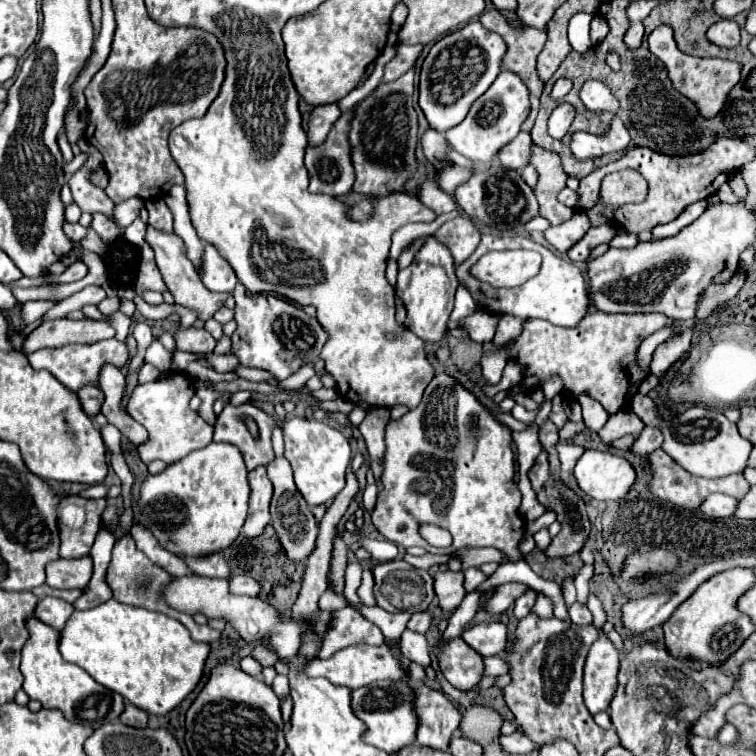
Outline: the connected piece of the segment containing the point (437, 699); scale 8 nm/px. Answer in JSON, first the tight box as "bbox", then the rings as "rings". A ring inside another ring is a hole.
{"bbox":[415,685,461,751],"rings":[[[415,685],[415,711],[419,715],[417,743],[445,751],[453,731],[461,723],[461,713],[443,691],[429,685]]]}

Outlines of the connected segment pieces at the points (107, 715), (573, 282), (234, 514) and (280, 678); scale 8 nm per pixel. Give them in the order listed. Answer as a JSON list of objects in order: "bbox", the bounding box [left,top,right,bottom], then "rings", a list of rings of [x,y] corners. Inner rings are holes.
[{"bbox":[21,617,125,729],"rings":[[[29,617],[27,629],[29,629],[29,639],[21,651],[21,673],[25,677],[23,689],[29,695],[29,699],[41,701],[41,705],[47,709],[61,709],[65,719],[79,725],[89,725],[93,729],[117,721],[119,715],[123,713],[125,699],[119,693],[99,685],[81,667],[67,663],[61,657],[57,649],[59,631],[53,631],[37,617]]]},{"bbox":[457,235,589,327],"rings":[[[483,235],[481,237],[481,243],[479,247],[473,251],[473,255],[469,259],[465,259],[459,267],[457,267],[457,279],[469,289],[469,293],[473,295],[475,303],[479,309],[485,309],[489,313],[495,313],[495,315],[515,315],[515,317],[521,317],[521,319],[533,319],[533,317],[539,317],[539,319],[545,319],[545,321],[551,321],[553,325],[561,325],[561,327],[575,327],[587,313],[587,307],[589,307],[589,297],[587,297],[587,285],[585,285],[585,277],[583,277],[583,271],[567,261],[567,259],[561,259],[557,257],[551,249],[535,243],[533,239],[527,239],[527,237],[519,237],[519,235]],[[487,249],[535,249],[543,255],[543,263],[541,263],[541,271],[525,281],[523,285],[519,287],[511,287],[511,289],[491,289],[491,285],[485,285],[485,283],[479,283],[475,277],[469,275],[469,269],[471,265],[483,257],[487,253]]]},{"bbox":[139,443,249,555],"rings":[[[209,443],[201,451],[193,451],[181,461],[169,465],[159,475],[149,475],[141,485],[139,521],[153,531],[153,535],[161,541],[163,547],[177,555],[209,555],[229,547],[247,517],[247,501],[249,501],[249,481],[245,461],[235,445],[229,443]]]},{"bbox":[271,675,290,699],"rings":[[[276,675],[271,687],[280,699],[284,699],[290,694],[289,680],[286,675]]]}]

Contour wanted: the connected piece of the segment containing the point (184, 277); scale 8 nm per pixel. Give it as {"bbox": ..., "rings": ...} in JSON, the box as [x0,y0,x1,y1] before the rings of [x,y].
{"bbox":[145,225,229,321],"rings":[[[147,225],[147,235],[145,235],[145,241],[151,245],[151,249],[155,251],[155,263],[163,275],[163,281],[167,285],[167,289],[173,293],[175,297],[175,303],[181,303],[189,309],[195,309],[199,311],[199,319],[201,321],[207,321],[209,317],[213,317],[213,313],[223,305],[223,299],[229,297],[229,293],[213,293],[209,289],[205,289],[205,285],[201,283],[199,279],[199,273],[197,269],[193,267],[193,263],[187,259],[187,253],[185,253],[185,243],[179,235],[175,233],[165,233],[165,231],[159,231],[159,229],[153,229],[151,225]]]}

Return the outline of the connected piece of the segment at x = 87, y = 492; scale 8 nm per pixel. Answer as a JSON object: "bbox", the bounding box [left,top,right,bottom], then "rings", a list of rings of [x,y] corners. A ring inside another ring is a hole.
{"bbox":[81,485,109,499],"rings":[[[93,485],[81,491],[81,497],[89,497],[89,499],[97,499],[97,497],[107,497],[109,487],[107,485]]]}

